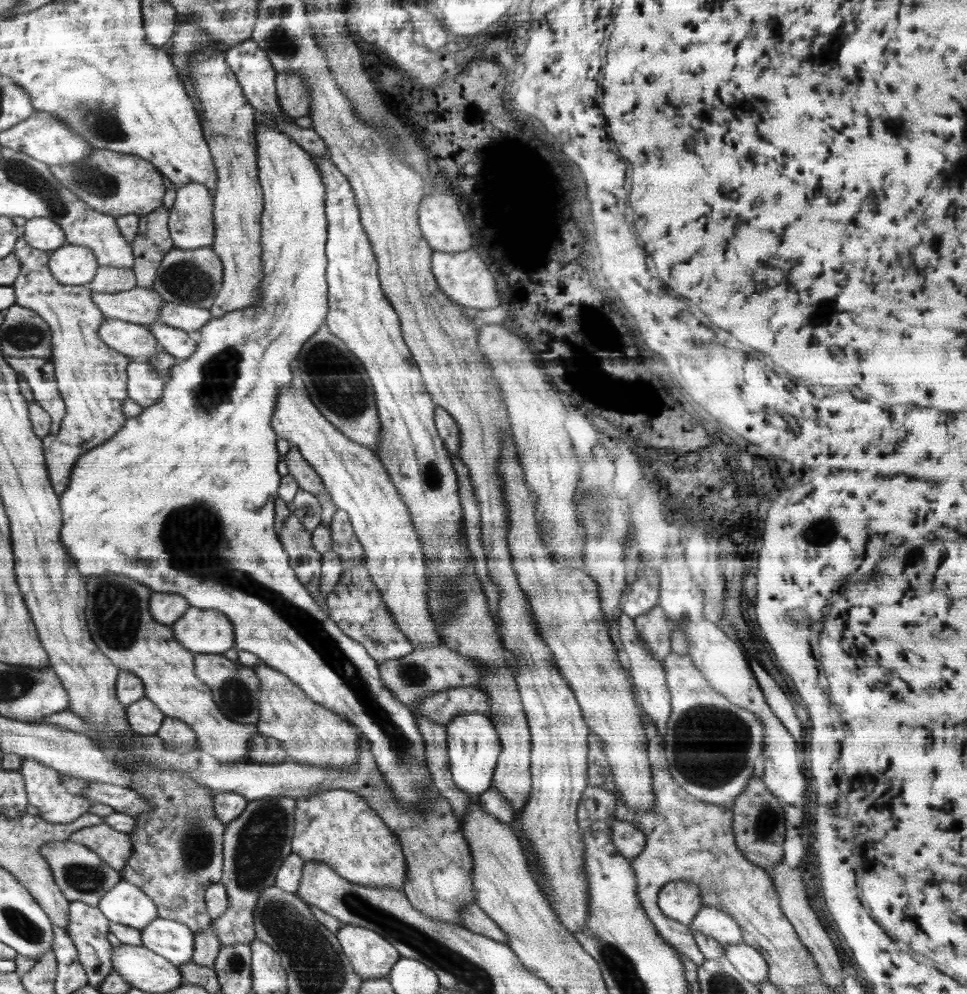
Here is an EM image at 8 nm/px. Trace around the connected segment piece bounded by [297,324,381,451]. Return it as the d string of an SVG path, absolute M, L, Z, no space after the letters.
M322 324L298 353L300 378L314 407L326 420L340 429L350 440L373 451L378 450L381 424L376 410L374 389L364 365L346 346L338 336L329 332L326 324Z

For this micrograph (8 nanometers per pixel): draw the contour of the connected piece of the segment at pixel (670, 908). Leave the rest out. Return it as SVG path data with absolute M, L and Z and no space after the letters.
M675 881L660 889L656 900L662 914L688 926L702 908L700 890L694 884Z

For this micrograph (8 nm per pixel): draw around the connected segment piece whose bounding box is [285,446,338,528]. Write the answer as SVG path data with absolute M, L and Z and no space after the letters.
M291 446L291 449L287 451L285 462L288 474L294 478L299 488L307 490L319 500L321 506L321 524L329 528L332 516L334 516L338 508L332 502L330 493L323 485L320 475L308 464L308 461L294 446Z

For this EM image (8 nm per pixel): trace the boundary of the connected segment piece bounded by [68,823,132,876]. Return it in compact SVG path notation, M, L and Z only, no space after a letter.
M108 824L90 826L80 829L68 837L69 841L87 845L92 852L99 854L100 858L123 876L127 861L132 855L131 836Z

